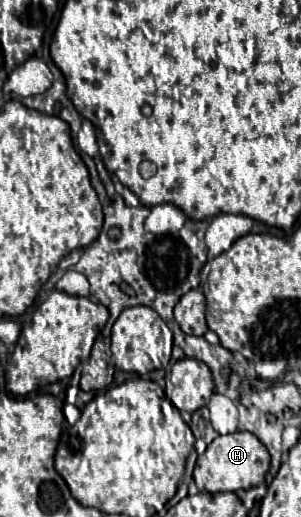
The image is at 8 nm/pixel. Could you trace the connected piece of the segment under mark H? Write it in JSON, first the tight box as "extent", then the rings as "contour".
{"extent":[193,431,269,493],"contour":[[[237,431],[229,435],[219,435],[207,447],[203,455],[199,455],[193,471],[194,482],[199,491],[219,493],[219,491],[237,491],[251,489],[265,481],[265,473],[269,471],[269,453],[265,445],[249,431]]]}

